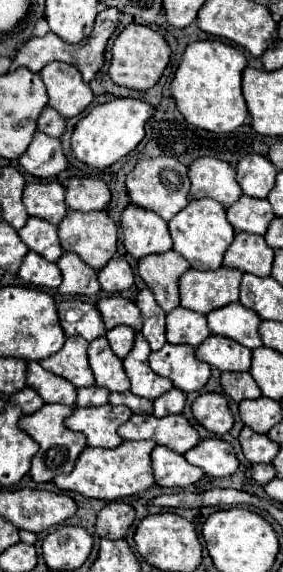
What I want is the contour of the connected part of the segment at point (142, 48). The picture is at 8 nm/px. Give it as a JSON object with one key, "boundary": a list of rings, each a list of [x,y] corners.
{"boundary":[[[131,23],[119,33],[119,37],[115,39],[115,43],[111,47],[109,77],[113,83],[117,83],[121,87],[141,89],[141,91],[151,89],[163,75],[163,71],[169,63],[169,55],[171,55],[171,49],[157,31],[153,31],[151,27]]]}

